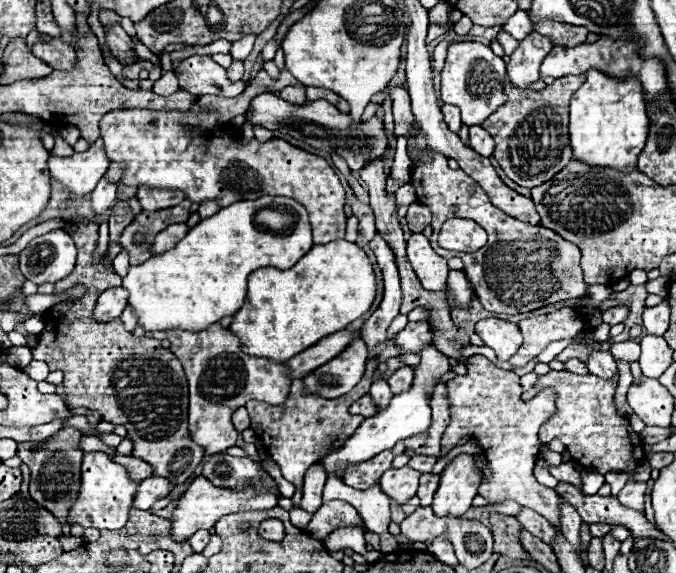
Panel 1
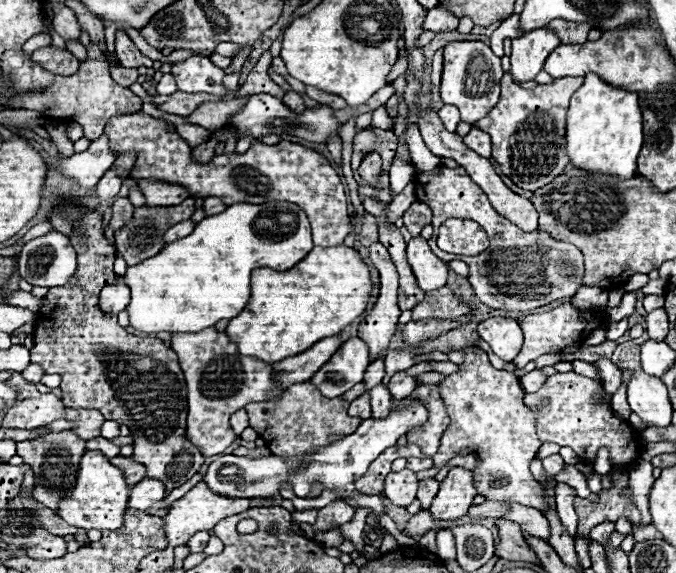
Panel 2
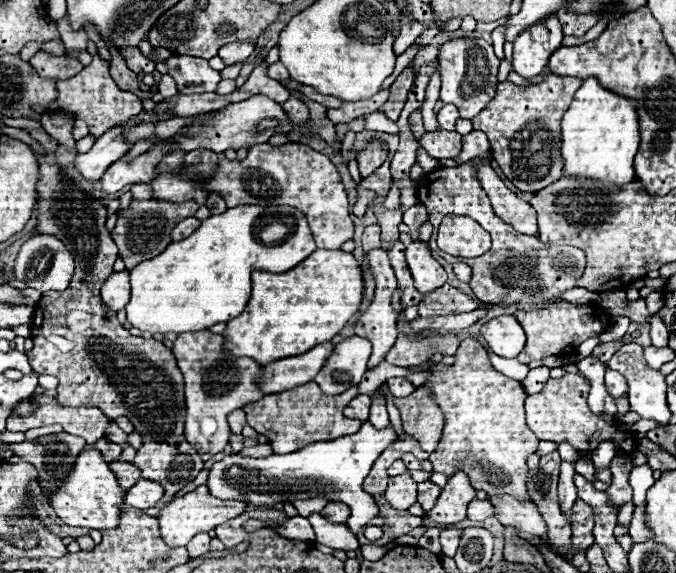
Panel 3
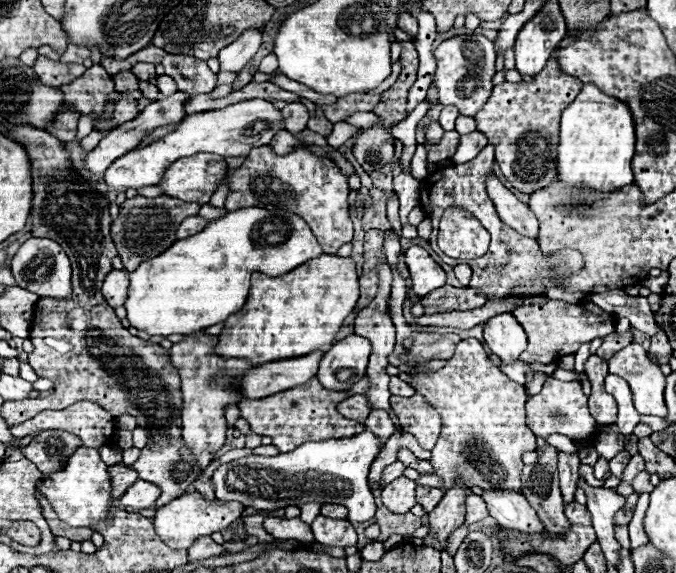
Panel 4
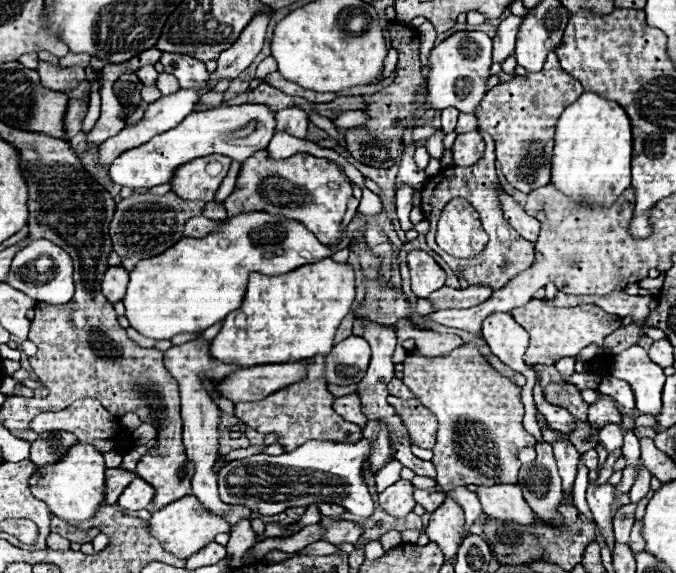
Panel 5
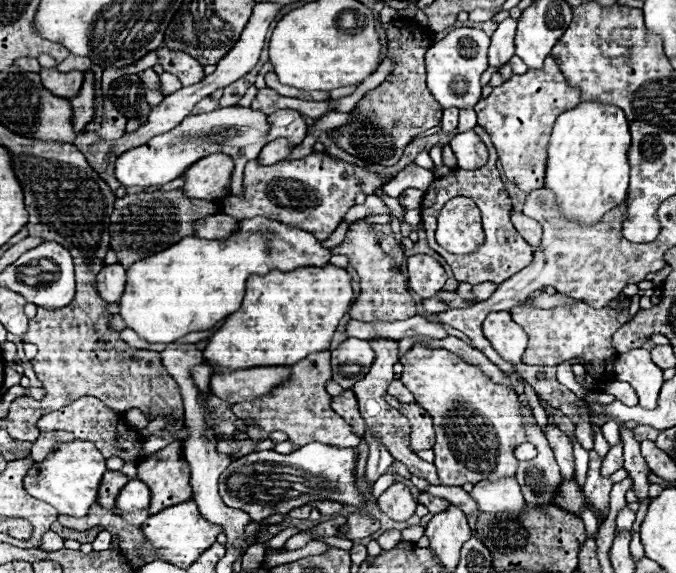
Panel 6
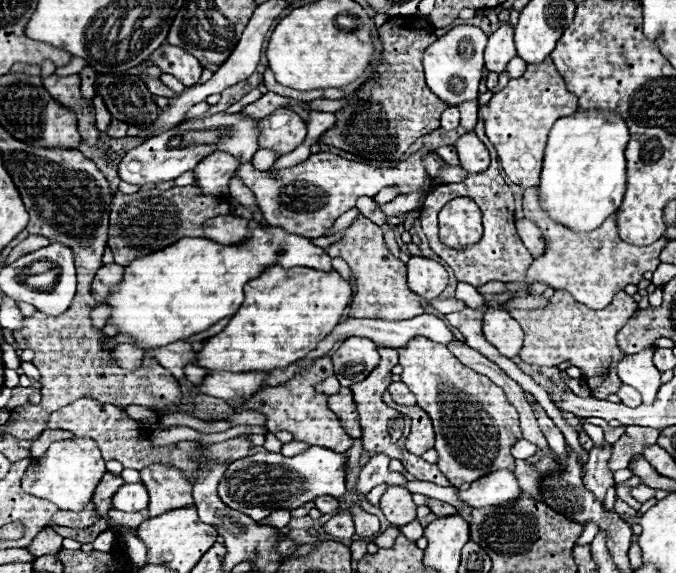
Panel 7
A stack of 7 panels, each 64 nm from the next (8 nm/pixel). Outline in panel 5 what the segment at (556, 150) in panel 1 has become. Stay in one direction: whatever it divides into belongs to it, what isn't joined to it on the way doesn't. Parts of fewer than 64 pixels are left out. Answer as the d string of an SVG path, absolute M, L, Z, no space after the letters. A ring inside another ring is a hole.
M548 54L544 70L540 74L526 74L516 76L510 82L502 82L494 86L476 110L478 128L488 132L496 142L496 160L502 166L506 180L518 188L520 192L530 194L536 188L550 184L552 172L552 148L554 148L554 134L556 122L566 106L576 102L576 98L584 92L582 84L566 74L556 54ZM532 150L538 154L530 156Z

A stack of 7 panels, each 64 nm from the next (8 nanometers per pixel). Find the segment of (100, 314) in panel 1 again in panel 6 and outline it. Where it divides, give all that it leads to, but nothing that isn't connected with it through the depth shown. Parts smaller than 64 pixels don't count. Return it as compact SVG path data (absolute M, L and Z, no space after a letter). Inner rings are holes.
M120 264L104 266L98 274L98 292L106 302L116 302L122 296L126 286L126 270Z

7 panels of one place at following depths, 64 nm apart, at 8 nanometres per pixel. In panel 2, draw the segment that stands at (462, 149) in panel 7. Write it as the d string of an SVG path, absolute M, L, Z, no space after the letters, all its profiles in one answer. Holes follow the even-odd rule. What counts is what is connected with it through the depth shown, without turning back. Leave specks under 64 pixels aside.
M472 126L472 130L464 136L464 144L466 144L470 150L474 150L476 154L484 156L484 158L490 158L490 154L492 154L492 142L490 142L488 134L484 134L484 132L482 132L480 128L476 128L476 126Z

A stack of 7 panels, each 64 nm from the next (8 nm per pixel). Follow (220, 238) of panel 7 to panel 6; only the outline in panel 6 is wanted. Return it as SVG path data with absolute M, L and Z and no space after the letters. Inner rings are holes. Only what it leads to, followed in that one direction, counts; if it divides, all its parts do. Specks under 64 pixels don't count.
M214 214L208 218L200 218L200 222L194 222L196 236L206 238L206 240L226 238L236 228L238 228L238 220L232 216L226 216L226 214Z

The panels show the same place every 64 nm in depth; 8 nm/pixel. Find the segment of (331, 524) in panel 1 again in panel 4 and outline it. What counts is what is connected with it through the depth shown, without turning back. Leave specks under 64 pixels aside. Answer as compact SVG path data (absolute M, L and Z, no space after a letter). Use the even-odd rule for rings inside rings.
M324 504L322 506L322 516L334 518L334 520L346 520L348 518L348 508L346 506L330 506L330 504Z

